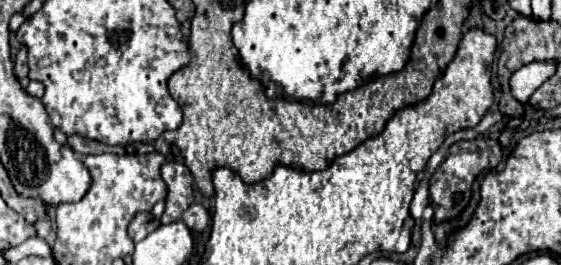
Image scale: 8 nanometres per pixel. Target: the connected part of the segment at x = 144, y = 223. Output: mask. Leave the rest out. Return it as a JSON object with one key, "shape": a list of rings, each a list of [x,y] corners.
{"shape":[[[140,212],[130,222],[128,234],[134,242],[138,242],[138,240],[142,240],[144,236],[148,236],[150,232],[154,232],[160,226],[162,226],[160,218],[156,218],[152,212]]]}

